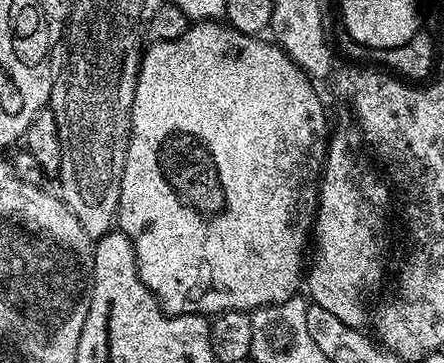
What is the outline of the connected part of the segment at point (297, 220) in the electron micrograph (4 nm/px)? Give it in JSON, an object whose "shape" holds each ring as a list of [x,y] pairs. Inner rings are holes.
{"shape":[[[219,20],[197,21],[189,24],[188,30],[176,39],[149,44],[140,58],[140,74],[136,76],[132,103],[132,126],[128,128],[124,186],[120,188],[118,229],[132,240],[136,269],[142,283],[156,296],[156,302],[169,315],[215,315],[235,309],[255,311],[263,305],[277,305],[297,296],[299,289],[296,288],[299,285],[301,288],[302,270],[306,265],[304,248],[307,245],[309,248],[310,234],[314,229],[324,156],[328,153],[330,124],[328,113],[312,86],[315,85],[313,78],[303,73],[298,63],[287,57],[279,45],[264,39],[260,35],[238,31]]]}

